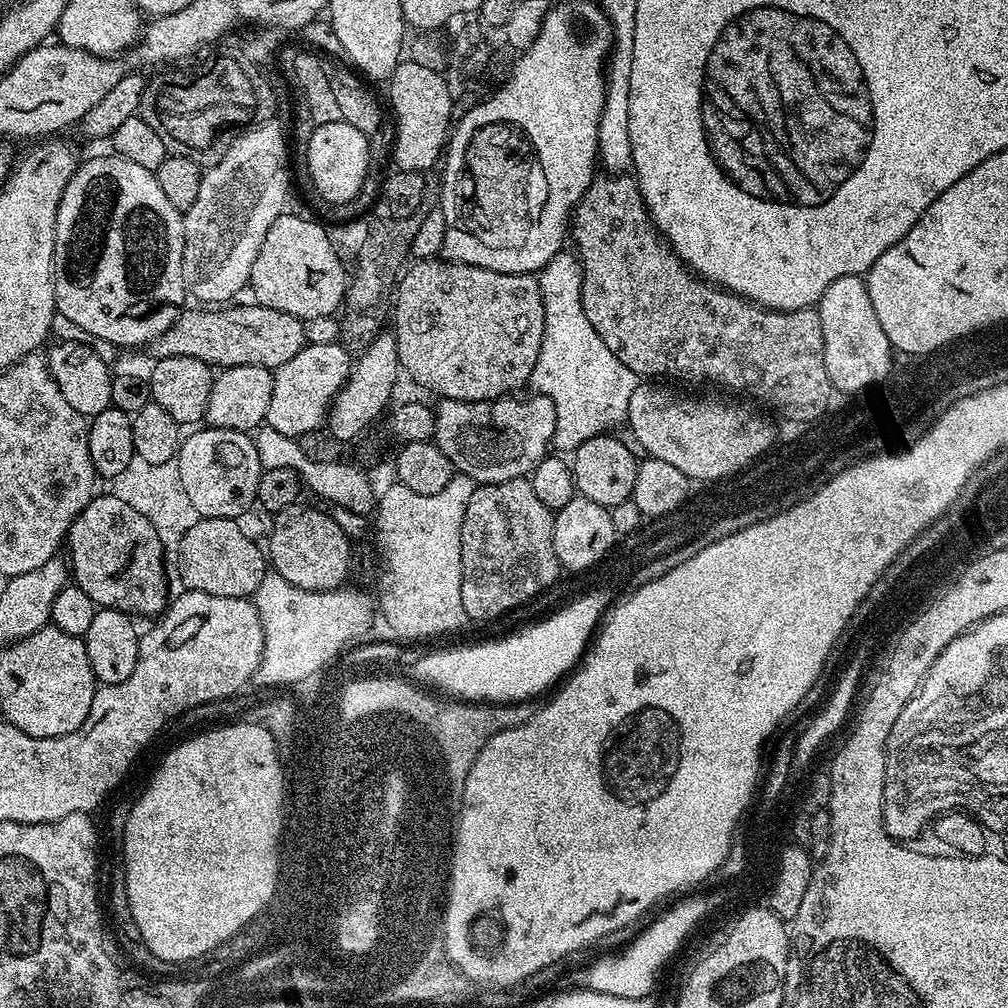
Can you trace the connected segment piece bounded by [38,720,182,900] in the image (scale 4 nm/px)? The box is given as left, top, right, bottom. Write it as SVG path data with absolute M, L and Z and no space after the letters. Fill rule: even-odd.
M181 721L163 723L152 735L148 736L144 744L136 750L136 755L125 765L124 772L113 781L109 788L104 789L103 795L89 808L76 808L71 812L65 812L62 816L41 820L41 827L49 824L64 823L69 816L82 816L88 820L89 828L92 828L93 837L93 897L100 900L104 894L104 886L108 885L112 876L120 881L120 888L125 899L132 897L132 888L128 888L128 820L132 820L132 812L136 812L136 804L148 796L148 788L152 788L152 780L160 776L160 768L168 761L172 752L180 752L178 731L181 730Z

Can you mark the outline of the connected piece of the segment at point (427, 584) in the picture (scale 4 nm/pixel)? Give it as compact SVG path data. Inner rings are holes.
M453 474L444 490L438 494L418 494L406 485L392 482L383 493L379 493L374 505L374 521L380 533L376 544L380 547L380 560L384 569L380 572L379 608L388 614L388 620L396 631L407 636L410 642L428 640L431 636L444 636L456 632L466 624L462 606L462 518L466 514L466 502L477 488L476 481L468 476Z

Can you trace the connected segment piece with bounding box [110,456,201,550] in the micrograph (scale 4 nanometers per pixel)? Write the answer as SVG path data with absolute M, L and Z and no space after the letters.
M135 456L130 466L122 470L122 474L111 477L110 484L111 495L122 498L126 506L134 506L134 510L138 510L142 518L150 518L150 526L158 530L158 538L163 542L165 549L176 550L182 542L183 535L201 519L198 510L194 510L186 490L182 490L182 478L174 462L145 462L141 456Z

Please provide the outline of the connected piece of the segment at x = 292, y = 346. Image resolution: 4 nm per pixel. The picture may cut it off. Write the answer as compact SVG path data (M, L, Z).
M249 302L241 308L224 306L219 310L209 310L204 306L192 306L181 311L180 317L168 327L158 338L154 338L150 345L153 361L162 358L198 358L198 362L206 362L216 370L233 368L234 366L262 366L273 370L281 368L298 350L302 350L308 343L308 335L304 332L305 321L294 318L294 314L282 314L282 310L270 310L266 306Z

